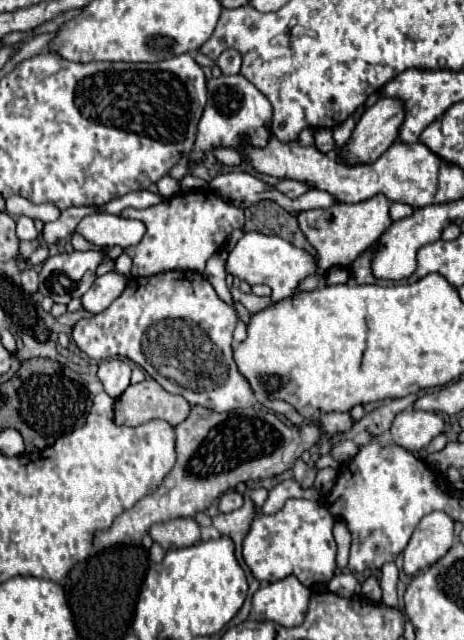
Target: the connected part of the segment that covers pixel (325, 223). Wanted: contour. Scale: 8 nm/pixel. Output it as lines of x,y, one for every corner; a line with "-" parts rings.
377,194
369,200
357,204
337,202
327,210
305,210
299,214
299,228
317,250
317,272
313,278
301,280
295,292
311,292
319,284
319,274
325,274
333,266
349,266
361,252
375,244
375,240
391,226
389,200
383,194

